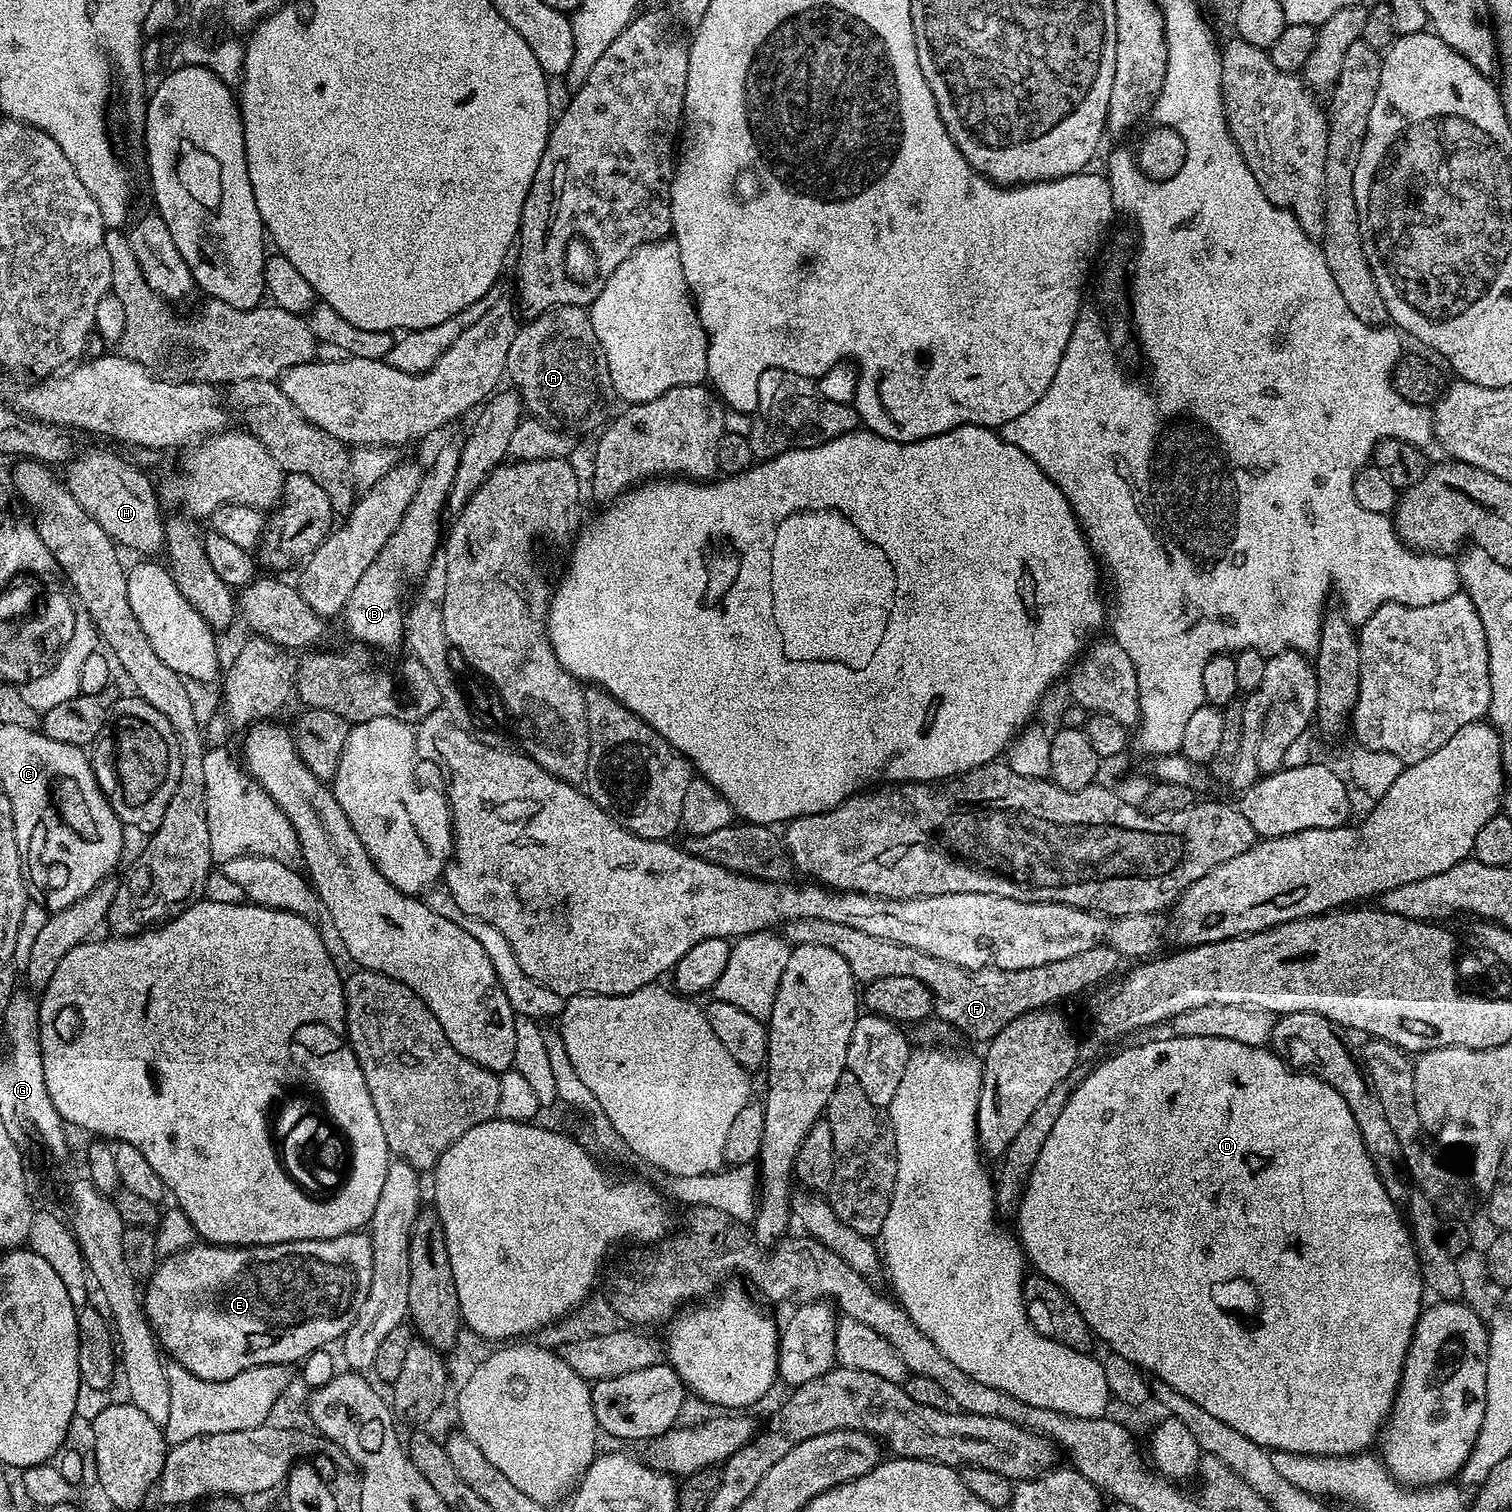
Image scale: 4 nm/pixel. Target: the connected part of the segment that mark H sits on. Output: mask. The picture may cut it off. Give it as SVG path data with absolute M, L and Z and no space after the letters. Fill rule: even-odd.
M108 448L81 451L67 465L68 473L63 473L62 479L70 494L74 494L74 502L78 502L78 506L82 506L82 510L86 510L86 514L106 530L115 544L121 549L141 552L144 558L152 558L155 552L165 551L165 517L160 516L160 500L156 497L156 488L148 477L149 473L128 460L115 456Z

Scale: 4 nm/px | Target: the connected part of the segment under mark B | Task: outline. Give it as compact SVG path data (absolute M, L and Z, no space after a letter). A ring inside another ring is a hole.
M459 447L444 448L432 460L432 469L425 471L420 479L418 494L410 502L398 530L382 546L378 558L366 566L366 574L358 578L354 594L346 602L342 620L348 623L348 632L356 640L361 640L369 649L396 648L405 643L405 609L400 609L400 591L404 580L420 580L428 572L432 559L437 559L442 548L440 519L446 513L448 491L454 482L460 458Z

